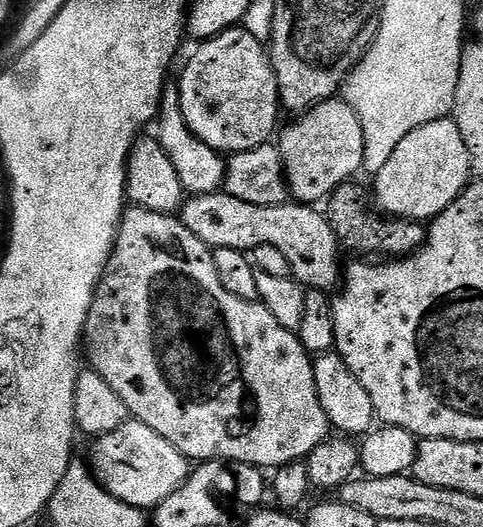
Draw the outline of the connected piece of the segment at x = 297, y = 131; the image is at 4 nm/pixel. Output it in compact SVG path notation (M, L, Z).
M334 96L327 102L320 102L312 110L306 110L300 115L298 122L293 122L285 131L282 129L279 149L281 152L281 164L285 181L289 184L290 195L302 204L321 204L338 186L346 185L349 178L365 164L365 133L359 116L355 116L349 103L340 97Z

